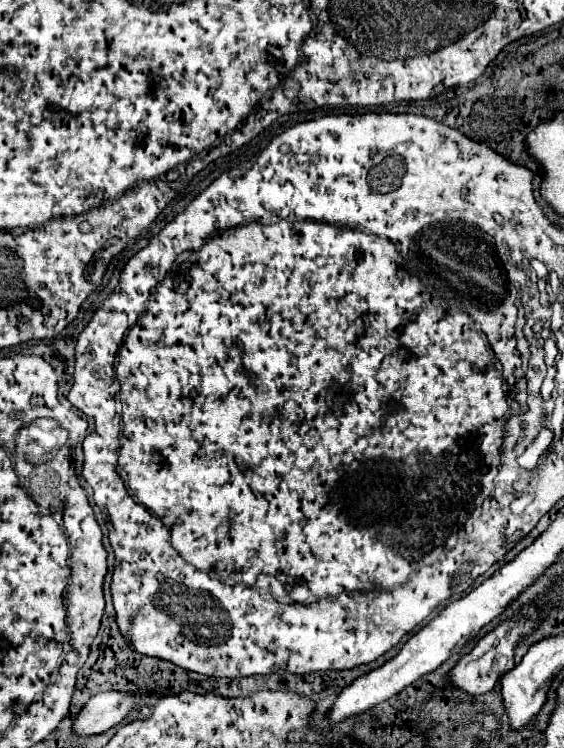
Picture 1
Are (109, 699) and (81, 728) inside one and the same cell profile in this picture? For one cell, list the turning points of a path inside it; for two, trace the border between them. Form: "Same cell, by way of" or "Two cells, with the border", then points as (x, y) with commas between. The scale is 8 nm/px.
Same cell, by way of (94, 713)

